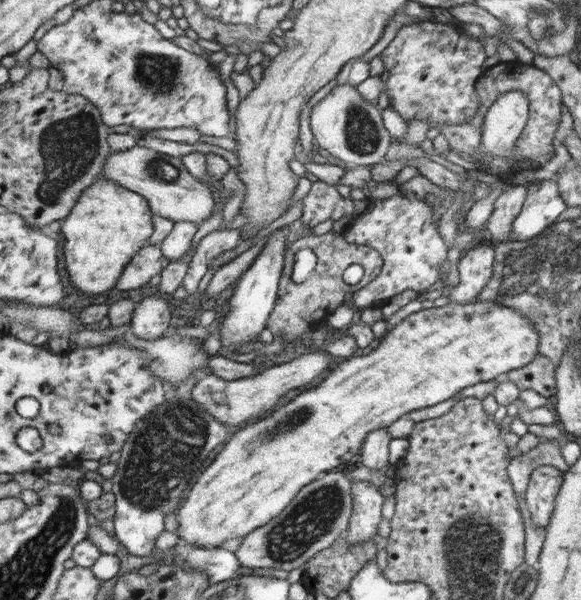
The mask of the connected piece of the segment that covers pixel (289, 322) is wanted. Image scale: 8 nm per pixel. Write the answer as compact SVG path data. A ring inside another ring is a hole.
M331 230L326 233L307 233L303 238L299 238L293 242L289 249L285 252L285 262L278 286L277 300L272 311L268 326L274 336L281 336L287 342L293 342L295 338L299 338L301 334L309 332L315 328L315 324L319 324L321 320L325 320L327 312L333 312L337 306L341 306L345 302L345 294L347 292L354 293L361 290L361 286L367 286L371 280L381 272L383 261L379 252L367 245L360 245L347 241L343 234L339 234L337 230ZM309 248L317 257L317 264L309 276L309 278L301 284L295 284L292 280L293 263L295 255L299 250ZM351 264L361 264L364 269L362 283L357 285L349 285L343 281L343 272ZM331 306L331 310L329 310Z

